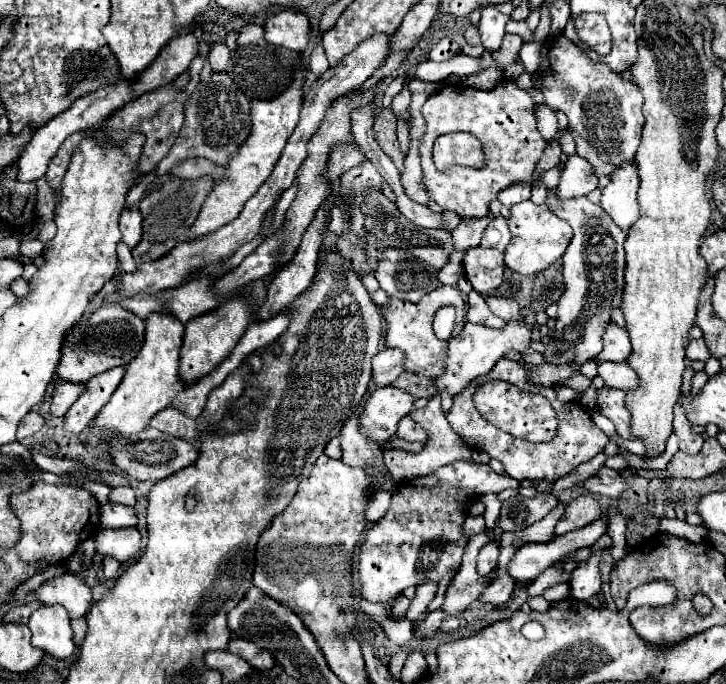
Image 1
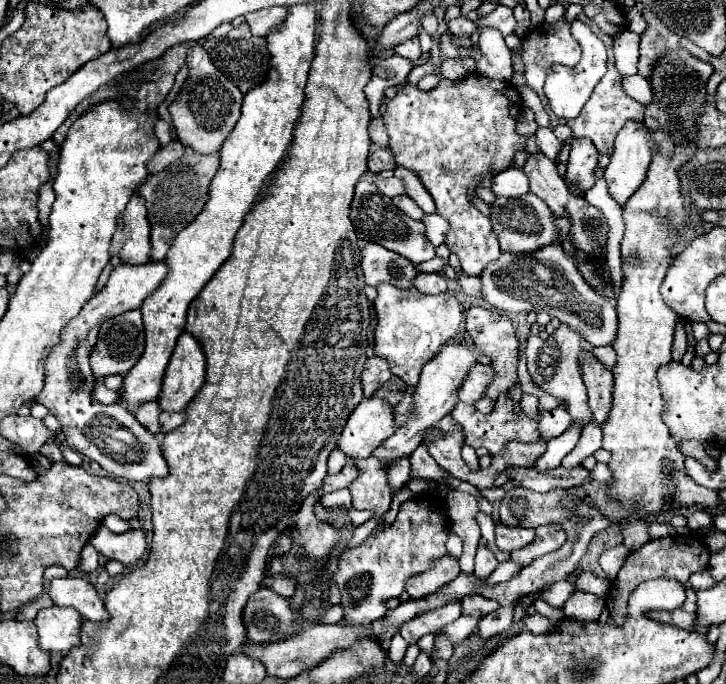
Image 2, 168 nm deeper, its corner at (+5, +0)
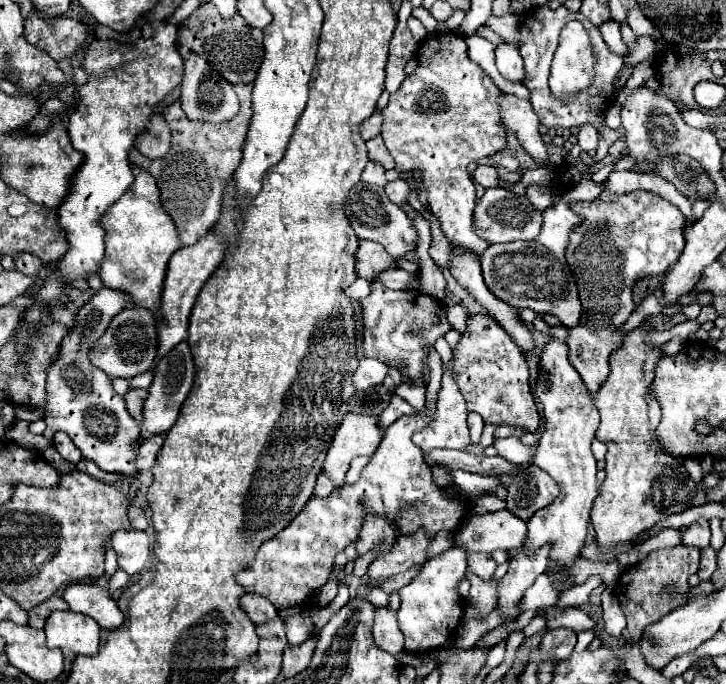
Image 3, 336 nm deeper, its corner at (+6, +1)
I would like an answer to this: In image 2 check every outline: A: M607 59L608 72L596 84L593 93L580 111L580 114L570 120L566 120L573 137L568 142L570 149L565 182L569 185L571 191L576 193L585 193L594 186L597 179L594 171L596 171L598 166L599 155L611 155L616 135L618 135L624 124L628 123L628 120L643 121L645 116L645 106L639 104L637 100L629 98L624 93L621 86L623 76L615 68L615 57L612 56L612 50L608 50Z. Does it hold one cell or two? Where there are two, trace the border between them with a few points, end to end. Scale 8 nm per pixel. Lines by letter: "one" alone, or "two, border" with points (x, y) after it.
A: two, border (573, 137), (587, 137), (599, 154)

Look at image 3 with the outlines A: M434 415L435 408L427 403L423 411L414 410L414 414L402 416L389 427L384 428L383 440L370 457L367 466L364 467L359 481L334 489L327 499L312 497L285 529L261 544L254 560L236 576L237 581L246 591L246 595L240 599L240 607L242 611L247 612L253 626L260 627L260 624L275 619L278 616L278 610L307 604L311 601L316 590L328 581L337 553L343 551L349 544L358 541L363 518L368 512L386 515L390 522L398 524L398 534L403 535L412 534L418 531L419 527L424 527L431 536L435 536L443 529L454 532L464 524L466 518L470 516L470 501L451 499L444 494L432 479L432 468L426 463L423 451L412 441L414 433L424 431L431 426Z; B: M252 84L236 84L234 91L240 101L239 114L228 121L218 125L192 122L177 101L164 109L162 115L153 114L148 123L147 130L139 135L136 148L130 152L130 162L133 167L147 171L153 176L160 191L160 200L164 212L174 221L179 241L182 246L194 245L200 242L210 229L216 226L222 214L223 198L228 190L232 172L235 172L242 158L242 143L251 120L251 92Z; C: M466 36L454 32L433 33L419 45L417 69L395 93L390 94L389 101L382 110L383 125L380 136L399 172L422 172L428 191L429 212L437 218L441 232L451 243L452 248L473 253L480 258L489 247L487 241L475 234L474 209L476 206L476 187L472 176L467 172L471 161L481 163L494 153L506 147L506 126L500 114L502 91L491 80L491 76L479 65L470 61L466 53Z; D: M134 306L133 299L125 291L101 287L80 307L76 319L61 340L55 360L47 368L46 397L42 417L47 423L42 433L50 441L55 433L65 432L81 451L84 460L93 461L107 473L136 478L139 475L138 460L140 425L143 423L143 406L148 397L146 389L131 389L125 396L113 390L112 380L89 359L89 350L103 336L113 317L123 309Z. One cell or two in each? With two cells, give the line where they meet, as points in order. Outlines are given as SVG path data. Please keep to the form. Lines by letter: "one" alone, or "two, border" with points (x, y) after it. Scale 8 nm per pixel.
A: two, border (246, 593), (254, 592), (263, 595), (277, 610)
B: two, border (162, 115), (171, 135), (169, 150), (160, 157), (151, 158), (144, 156), (135, 148)
C: one
D: two, border (124, 396), (126, 409), (139, 425)

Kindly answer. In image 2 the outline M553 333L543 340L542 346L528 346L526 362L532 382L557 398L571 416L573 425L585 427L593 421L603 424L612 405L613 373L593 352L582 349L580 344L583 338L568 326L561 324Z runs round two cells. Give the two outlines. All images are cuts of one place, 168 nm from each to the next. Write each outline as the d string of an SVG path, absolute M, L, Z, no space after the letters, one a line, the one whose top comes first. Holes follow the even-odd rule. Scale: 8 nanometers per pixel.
M561 324L553 333L547 340L543 340L542 346L528 346L528 356L526 356L528 373L536 386L552 394L560 402L561 407L566 408L573 425L585 427L593 422L593 412L590 409L587 388L579 370L579 353L583 351L580 344L583 338L564 324Z
M588 350L580 351L579 365L582 380L587 388L593 421L601 425L608 418L612 405L613 373Z

